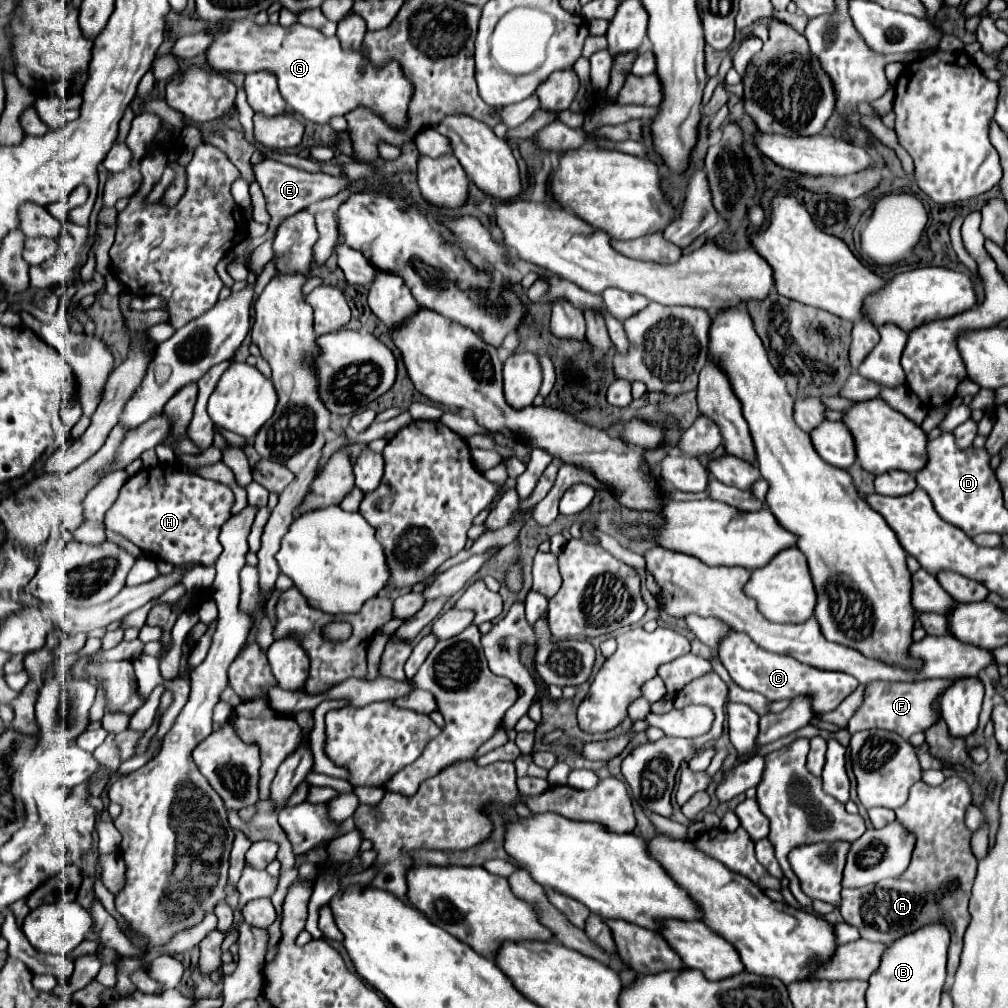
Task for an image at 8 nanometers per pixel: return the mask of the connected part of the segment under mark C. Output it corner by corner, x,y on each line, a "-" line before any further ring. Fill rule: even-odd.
728,630
726,636
718,644
718,656
724,668
728,670
730,678
744,690
754,690
764,694
768,700
790,700
796,694
810,694
812,700
812,710
814,714
818,712
830,712
834,710
848,694
852,694
858,688
856,678
844,674
844,672
828,672
828,670
816,670
812,666
800,664
794,658
780,656
774,652
766,652
756,642
748,638
744,632

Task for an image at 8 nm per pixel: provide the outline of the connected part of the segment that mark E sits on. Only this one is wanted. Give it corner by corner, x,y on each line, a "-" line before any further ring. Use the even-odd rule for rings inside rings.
262,160
262,162
256,162
252,164
252,172
256,176
256,182
260,184
262,192
264,192
264,198
266,198
266,208
272,216
272,222
268,226
268,232
266,236
262,238
252,238
252,240
244,240
240,242
234,250
236,250
236,260
244,262
246,254
252,252
256,246
260,246
264,240
268,240
272,234
276,234
276,228
278,224
282,222
284,216
290,216
290,214
296,214
304,208
308,208
310,204
314,204
316,200
324,200
324,198
330,198
330,196
346,196
350,192
350,182
344,180
344,178
336,178
336,176
330,176
330,174
312,174
312,172
306,172
306,170
300,170
300,168
294,168
294,166
286,166
286,164
280,164
280,162
274,162
274,160

